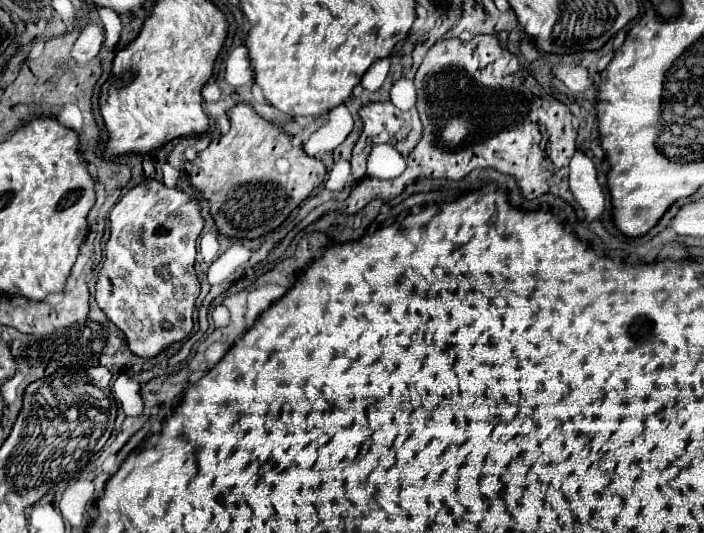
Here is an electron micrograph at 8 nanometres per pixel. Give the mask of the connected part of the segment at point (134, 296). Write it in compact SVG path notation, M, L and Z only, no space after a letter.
M146 180L138 186L134 186L130 192L126 192L118 202L116 206L110 210L108 214L108 220L110 220L110 240L106 244L106 260L100 268L100 274L98 274L98 282L96 282L96 302L100 306L100 310L108 316L108 320L112 324L116 324L126 340L128 340L128 348L134 356L140 356L140 358L152 358L156 354L160 354L164 348L168 348L172 342L180 342L184 338L188 338L188 334L192 332L192 326L194 326L194 302L200 294L200 284L198 284L198 276L196 276L196 270L194 270L194 262L196 262L196 240L202 232L202 216L200 216L200 206L198 206L198 200L192 198L190 194L182 192L182 190L172 190L172 188L166 188L164 182L158 182L158 180Z

